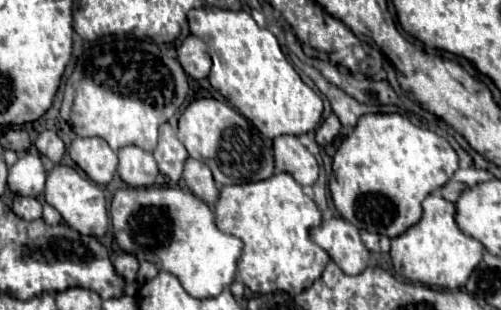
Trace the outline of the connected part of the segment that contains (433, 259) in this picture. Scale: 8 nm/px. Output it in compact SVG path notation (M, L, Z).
M433 193L423 201L421 221L409 227L403 235L393 237L389 253L397 275L409 279L411 283L423 283L429 287L443 287L455 291L465 287L471 271L481 261L483 245L457 227L455 205L445 201L439 193Z

